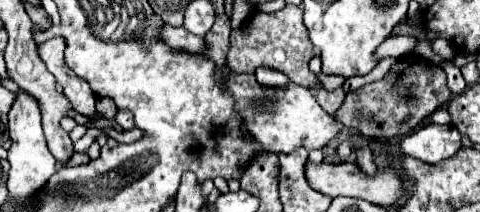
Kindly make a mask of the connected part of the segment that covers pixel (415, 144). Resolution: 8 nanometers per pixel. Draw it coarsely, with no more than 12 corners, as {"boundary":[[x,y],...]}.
{"boundary":[[430,124],[399,142],[404,154],[434,164],[462,148],[452,124]]}

